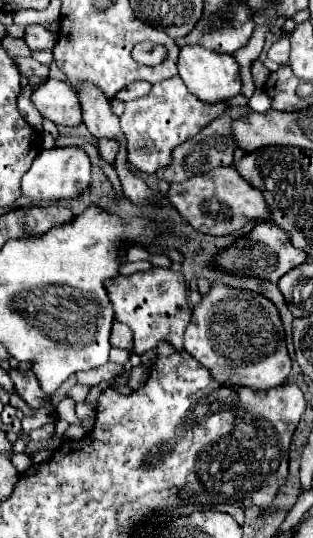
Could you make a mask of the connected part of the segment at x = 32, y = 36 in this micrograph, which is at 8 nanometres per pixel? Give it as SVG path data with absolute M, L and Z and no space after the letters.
M28 26L24 40L32 50L52 50L56 44L56 34L48 32L42 26Z

